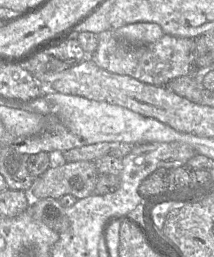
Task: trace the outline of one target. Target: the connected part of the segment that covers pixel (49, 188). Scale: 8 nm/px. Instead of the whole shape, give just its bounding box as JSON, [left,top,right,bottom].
[27,161,99,206]

